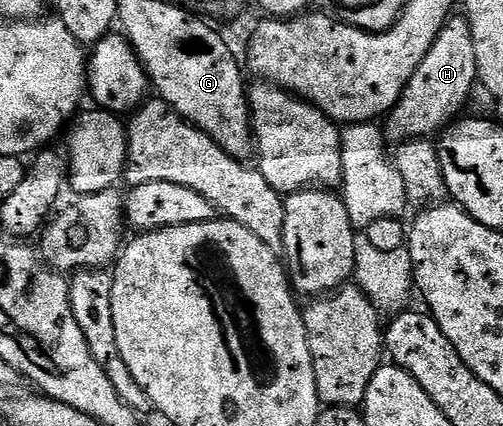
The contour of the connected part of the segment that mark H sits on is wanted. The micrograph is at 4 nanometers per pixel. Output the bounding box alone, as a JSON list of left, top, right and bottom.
[384,18,477,138]

